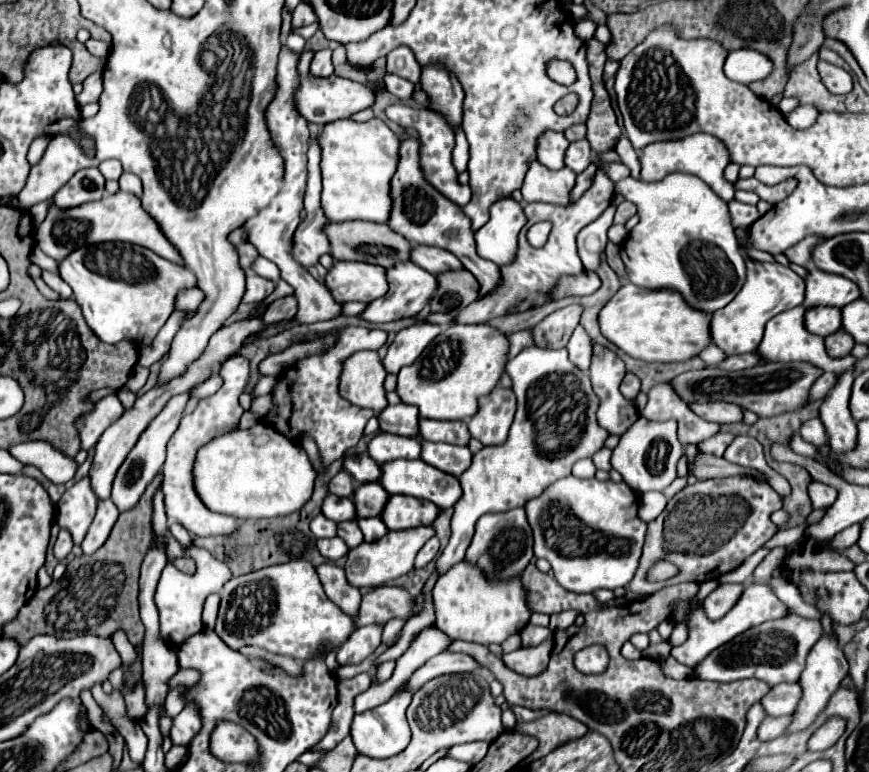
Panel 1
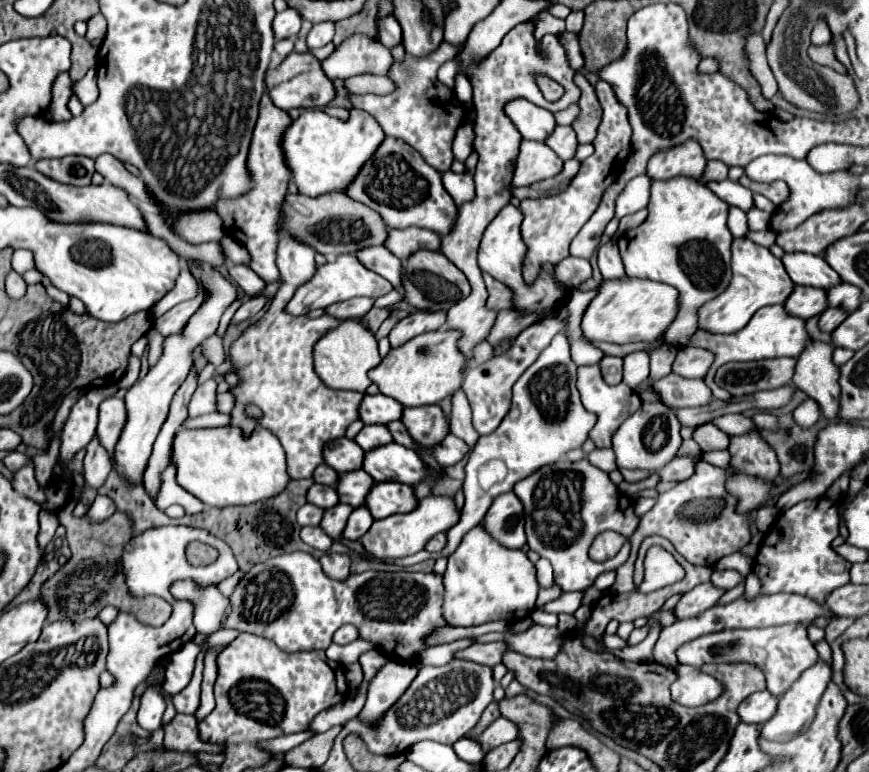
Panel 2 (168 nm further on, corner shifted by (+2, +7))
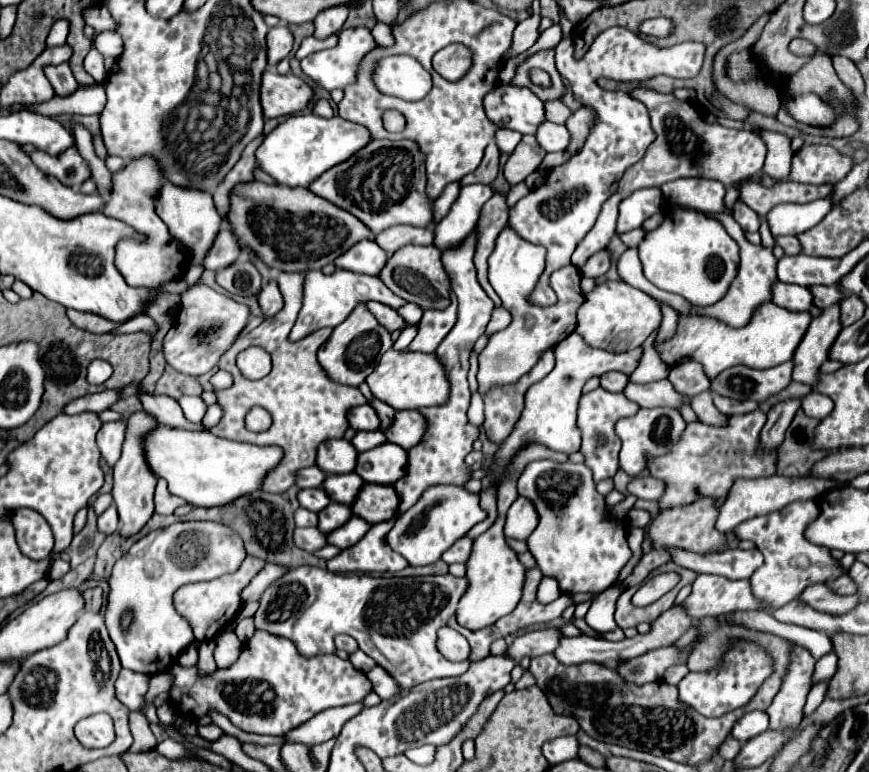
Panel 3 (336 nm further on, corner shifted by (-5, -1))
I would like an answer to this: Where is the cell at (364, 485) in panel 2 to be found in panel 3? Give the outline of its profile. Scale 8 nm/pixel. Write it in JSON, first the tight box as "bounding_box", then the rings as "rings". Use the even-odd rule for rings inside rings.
{"bounding_box":[323,472,363,504],"rings":[[[349,472],[349,474],[333,474],[333,476],[327,476],[325,482],[323,482],[323,490],[325,494],[339,502],[339,504],[351,504],[361,488],[363,480],[359,480],[359,474],[355,472]]]}

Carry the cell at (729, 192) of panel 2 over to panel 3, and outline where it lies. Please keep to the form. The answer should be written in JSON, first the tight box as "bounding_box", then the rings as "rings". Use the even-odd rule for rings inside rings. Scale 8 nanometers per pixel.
{"bounding_box":[731,200,761,232],"rings":[[[741,200],[735,202],[735,208],[731,214],[745,232],[757,232],[761,226],[761,218],[755,216],[755,212],[751,212],[751,208],[747,208]]]}

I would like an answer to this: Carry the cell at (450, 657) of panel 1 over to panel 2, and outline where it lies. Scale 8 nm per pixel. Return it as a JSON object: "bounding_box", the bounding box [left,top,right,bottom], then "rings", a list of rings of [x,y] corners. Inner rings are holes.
{"bounding_box":[454,642,508,666],"rings":[[[492,642],[492,644],[472,644],[464,650],[454,652],[454,658],[458,660],[468,660],[468,662],[476,662],[476,664],[484,664],[484,666],[496,666],[500,664],[500,654],[508,650],[508,646],[502,642]]]}

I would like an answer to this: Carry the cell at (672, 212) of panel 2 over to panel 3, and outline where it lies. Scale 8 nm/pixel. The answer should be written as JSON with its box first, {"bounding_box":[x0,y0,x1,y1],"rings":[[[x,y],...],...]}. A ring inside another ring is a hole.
{"bounding_box":[639,208,739,306],"rings":[[[669,208],[665,222],[647,232],[639,244],[639,258],[645,278],[661,290],[673,292],[689,300],[693,306],[711,306],[719,302],[739,270],[739,246],[725,228],[695,210]]]}

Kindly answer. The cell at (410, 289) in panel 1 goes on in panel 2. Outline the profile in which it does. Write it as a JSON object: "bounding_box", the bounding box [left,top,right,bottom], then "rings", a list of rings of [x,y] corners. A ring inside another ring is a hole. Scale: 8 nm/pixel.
{"bounding_box":[356,248,404,292],"rings":[[[366,248],[366,252],[358,252],[356,256],[368,270],[392,282],[394,290],[404,292],[404,286],[402,286],[404,262],[398,260],[398,256],[394,256],[392,252],[388,252],[388,248]]]}

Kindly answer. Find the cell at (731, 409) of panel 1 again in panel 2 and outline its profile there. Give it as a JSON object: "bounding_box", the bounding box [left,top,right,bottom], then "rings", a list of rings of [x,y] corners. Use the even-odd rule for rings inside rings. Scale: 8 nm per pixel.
{"bounding_box":[654,374,714,408],"rings":[[[670,374],[664,380],[658,380],[654,388],[660,392],[664,404],[674,408],[704,406],[714,400],[714,394],[704,384],[704,380],[688,380],[678,374]]]}

